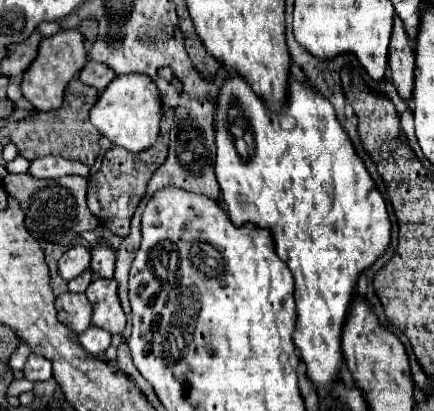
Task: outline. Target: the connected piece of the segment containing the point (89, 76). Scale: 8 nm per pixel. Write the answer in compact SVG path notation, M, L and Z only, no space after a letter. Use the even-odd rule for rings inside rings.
M87 62L85 68L79 72L77 78L79 78L83 84L93 86L93 88L97 88L97 92L101 92L101 90L105 90L105 86L115 78L115 74L113 74L113 70L111 70L109 66L105 66L105 64Z

